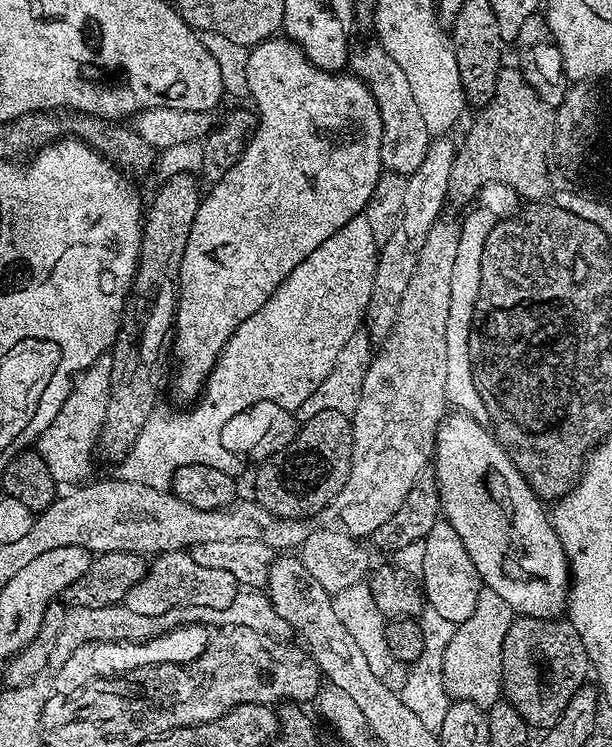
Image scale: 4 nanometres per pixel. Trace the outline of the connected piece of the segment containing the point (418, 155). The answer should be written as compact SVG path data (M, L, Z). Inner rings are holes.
M378 42L371 43L353 43L350 49L350 68L363 80L378 102L378 114L382 114L383 167L387 171L389 168L390 171L397 172L400 178L407 178L418 170L418 166L422 166L430 137L422 113L418 111L414 90L410 87L402 66L398 66L398 62L394 62L394 58L390 58L390 54L386 54L386 50Z

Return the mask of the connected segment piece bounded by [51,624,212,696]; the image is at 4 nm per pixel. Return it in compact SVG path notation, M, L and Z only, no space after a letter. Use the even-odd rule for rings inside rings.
M187 624L174 631L168 631L158 638L148 639L144 643L122 643L120 641L88 641L71 649L64 657L63 663L53 671L51 691L55 695L65 696L90 679L117 679L136 672L138 669L152 668L154 665L185 664L194 661L202 654L211 640L211 631L202 624Z

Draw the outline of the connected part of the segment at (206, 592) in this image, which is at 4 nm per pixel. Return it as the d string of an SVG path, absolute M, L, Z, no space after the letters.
M191 551L161 552L149 563L142 582L126 594L123 604L138 614L166 614L166 610L190 606L225 608L234 602L237 591L234 574L226 574L226 570L210 570L210 566L198 566Z

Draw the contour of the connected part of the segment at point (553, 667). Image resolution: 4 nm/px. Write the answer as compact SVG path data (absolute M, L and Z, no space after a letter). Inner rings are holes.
M517 615L506 642L502 642L502 670L500 687L503 699L508 701L528 723L529 729L547 730L562 718L570 698L585 687L590 676L590 661L578 630L566 618L543 620L533 616Z

